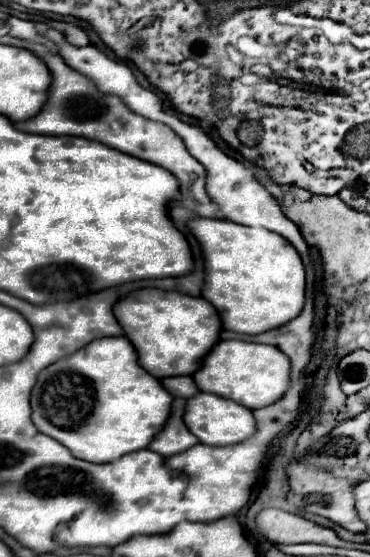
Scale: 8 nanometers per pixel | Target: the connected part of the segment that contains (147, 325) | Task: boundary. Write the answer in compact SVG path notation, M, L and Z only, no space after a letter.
M140 288L126 294L114 306L126 338L138 354L140 366L154 378L188 376L202 366L202 358L220 340L222 322L210 302L200 296L188 296L176 290Z

